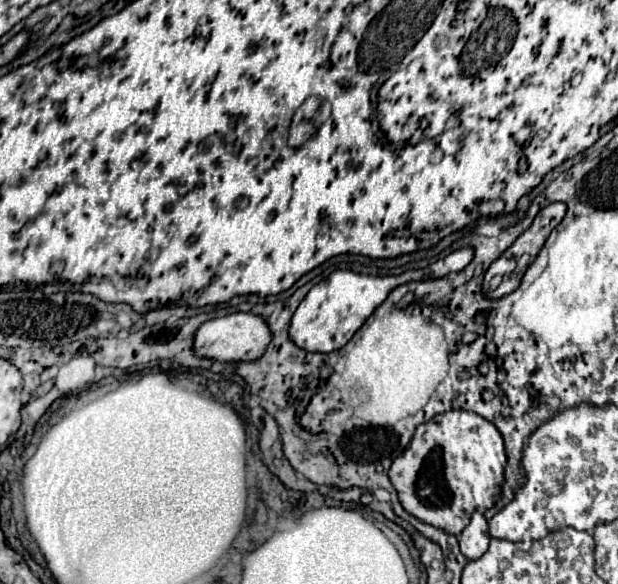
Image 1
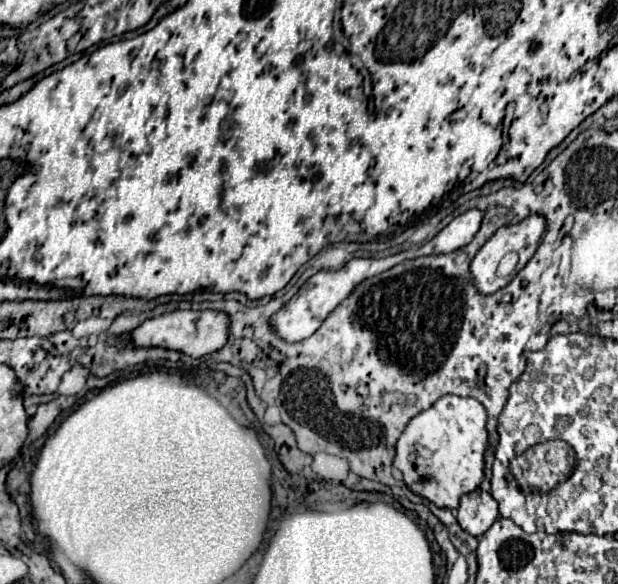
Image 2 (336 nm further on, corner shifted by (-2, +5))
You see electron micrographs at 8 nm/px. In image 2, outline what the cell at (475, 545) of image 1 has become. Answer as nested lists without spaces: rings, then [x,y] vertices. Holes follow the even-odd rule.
[[[478,488],[460,498],[456,518],[466,532],[480,538],[496,522],[498,502],[490,496],[490,492],[484,492]]]

